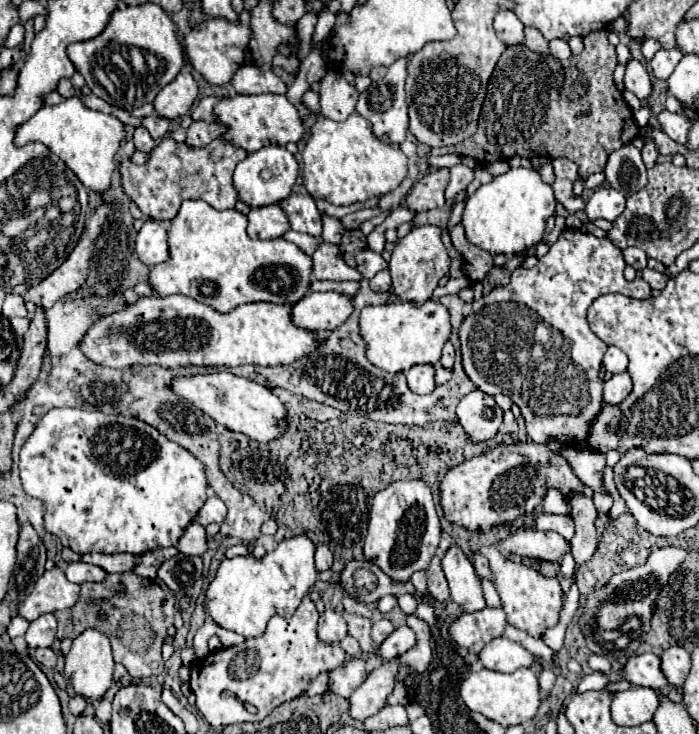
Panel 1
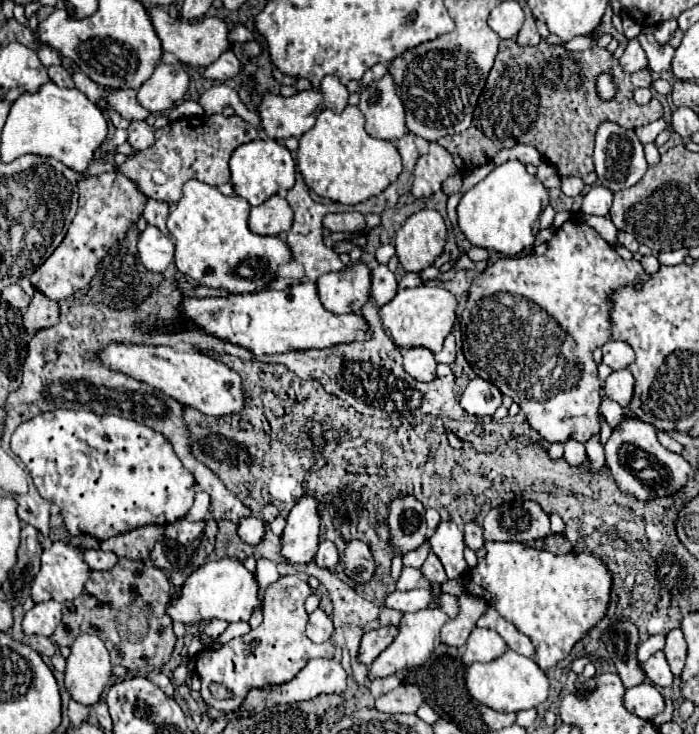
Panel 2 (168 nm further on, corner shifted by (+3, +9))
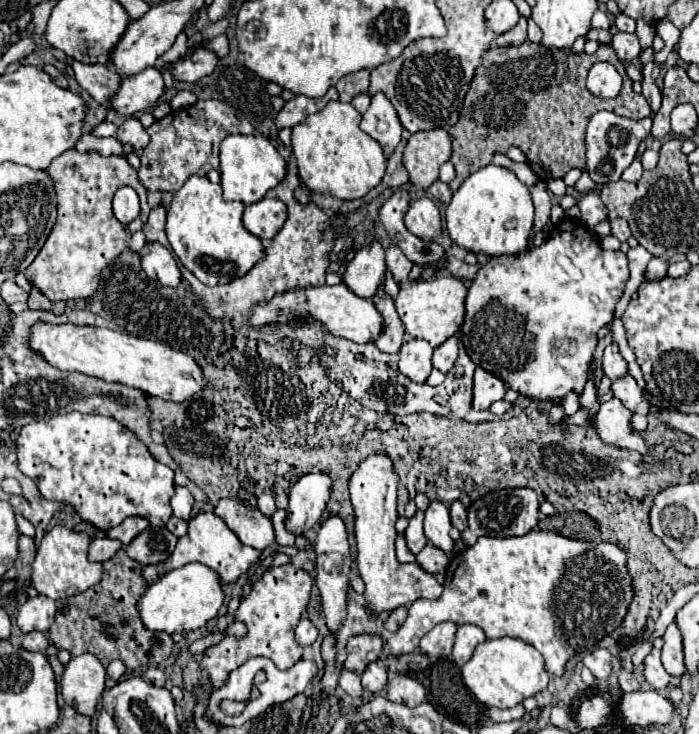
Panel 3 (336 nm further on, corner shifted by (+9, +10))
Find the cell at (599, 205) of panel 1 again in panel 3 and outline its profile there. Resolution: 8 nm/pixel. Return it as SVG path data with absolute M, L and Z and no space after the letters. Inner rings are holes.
M597 192L583 194L581 200L577 202L577 206L581 208L581 222L585 222L589 230L593 230L599 222L607 220L607 208L601 202L601 198L599 198Z

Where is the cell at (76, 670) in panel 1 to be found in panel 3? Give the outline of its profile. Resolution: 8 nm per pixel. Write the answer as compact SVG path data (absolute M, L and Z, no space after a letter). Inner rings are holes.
M85 652L71 658L65 666L61 680L61 694L69 706L75 706L79 714L91 718L97 712L97 702L105 688L105 668L97 656Z

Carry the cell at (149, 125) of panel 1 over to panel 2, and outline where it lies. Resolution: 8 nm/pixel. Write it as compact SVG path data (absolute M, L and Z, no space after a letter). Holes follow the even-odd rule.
M107 89L109 97L107 97L107 103L111 109L115 109L117 113L121 113L125 119L147 119L151 113L141 107L137 103L137 93L127 89L127 91L113 91L113 89Z

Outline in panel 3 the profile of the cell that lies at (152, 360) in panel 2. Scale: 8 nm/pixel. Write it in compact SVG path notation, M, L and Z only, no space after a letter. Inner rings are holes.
M37 322L29 328L27 346L59 370L81 372L85 376L101 378L105 382L119 382L131 388L139 388L149 396L171 402L185 402L207 384L201 368L191 356L165 344L111 328Z

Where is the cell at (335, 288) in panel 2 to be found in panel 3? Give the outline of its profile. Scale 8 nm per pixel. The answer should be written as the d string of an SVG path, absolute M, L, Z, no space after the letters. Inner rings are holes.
M379 242L363 246L349 262L343 282L361 298L373 298L375 290L385 282L385 248Z

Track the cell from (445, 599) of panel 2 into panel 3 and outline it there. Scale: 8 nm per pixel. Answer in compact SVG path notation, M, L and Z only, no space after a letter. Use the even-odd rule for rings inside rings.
M377 452L363 458L349 480L351 504L355 512L357 538L357 568L365 582L365 600L371 616L391 612L399 606L409 606L417 598L439 598L441 584L433 574L427 574L417 562L401 564L395 556L395 520L397 520L397 486L399 476L393 470L389 454Z

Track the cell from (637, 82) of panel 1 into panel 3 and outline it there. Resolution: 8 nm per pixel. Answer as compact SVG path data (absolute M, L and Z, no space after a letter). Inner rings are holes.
M617 32L613 36L613 48L615 48L615 52L617 52L621 62L635 60L641 54L641 46L639 46L637 34L629 34L629 32Z

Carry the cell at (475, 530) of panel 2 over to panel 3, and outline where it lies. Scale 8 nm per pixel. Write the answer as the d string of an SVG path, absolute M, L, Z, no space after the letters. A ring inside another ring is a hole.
M455 500L451 506L449 506L449 514L451 514L451 524L457 528L457 530L465 530L467 528L467 510L465 506Z

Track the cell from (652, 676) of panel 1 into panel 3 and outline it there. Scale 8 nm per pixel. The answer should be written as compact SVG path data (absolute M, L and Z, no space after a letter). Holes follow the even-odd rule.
M653 648L643 662L644 676L647 678L647 682L649 682L653 688L657 688L657 690L667 688L667 686L673 682L673 680L671 680L671 674L665 672L665 668L663 668L659 656L661 656L661 652L659 652L657 648Z

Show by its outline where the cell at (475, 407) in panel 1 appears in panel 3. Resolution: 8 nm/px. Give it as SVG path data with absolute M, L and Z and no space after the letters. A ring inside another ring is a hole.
M477 368L475 370L475 386L473 386L473 406L477 410L489 408L495 400L501 400L507 392L507 382L497 378L495 374Z

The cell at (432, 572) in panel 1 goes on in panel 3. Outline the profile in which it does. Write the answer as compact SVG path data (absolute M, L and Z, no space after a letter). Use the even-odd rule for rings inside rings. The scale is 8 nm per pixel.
M427 544L419 554L417 554L417 564L427 570L429 574L445 574L445 568L449 564L449 556L439 550L437 546Z

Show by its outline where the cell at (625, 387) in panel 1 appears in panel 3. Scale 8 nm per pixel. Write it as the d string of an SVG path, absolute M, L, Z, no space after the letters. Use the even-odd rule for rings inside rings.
M625 374L619 380L615 380L615 384L611 386L611 390L613 390L615 398L619 398L631 412L643 402L643 392L641 392L641 388L637 386L637 382L629 374Z

